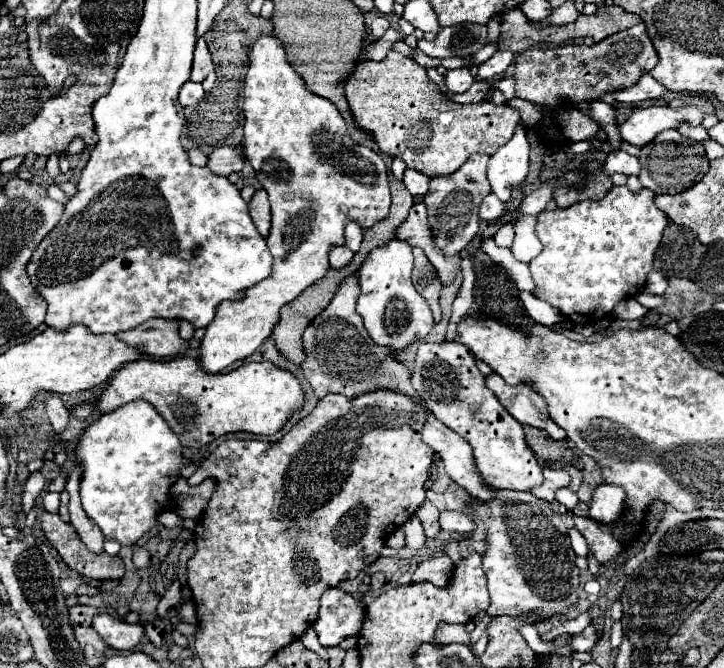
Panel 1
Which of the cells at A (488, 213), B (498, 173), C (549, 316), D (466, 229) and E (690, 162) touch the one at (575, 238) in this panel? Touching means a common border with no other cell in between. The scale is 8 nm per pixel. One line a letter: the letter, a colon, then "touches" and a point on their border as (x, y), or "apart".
A: apart
B: apart
C: touches (550, 304)
D: apart
E: touches (651, 189)

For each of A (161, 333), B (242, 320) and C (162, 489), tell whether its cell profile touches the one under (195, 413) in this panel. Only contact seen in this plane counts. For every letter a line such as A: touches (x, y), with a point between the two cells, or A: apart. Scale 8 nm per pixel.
A: touches (172, 357)
B: touches (204, 369)
C: touches (155, 409)

